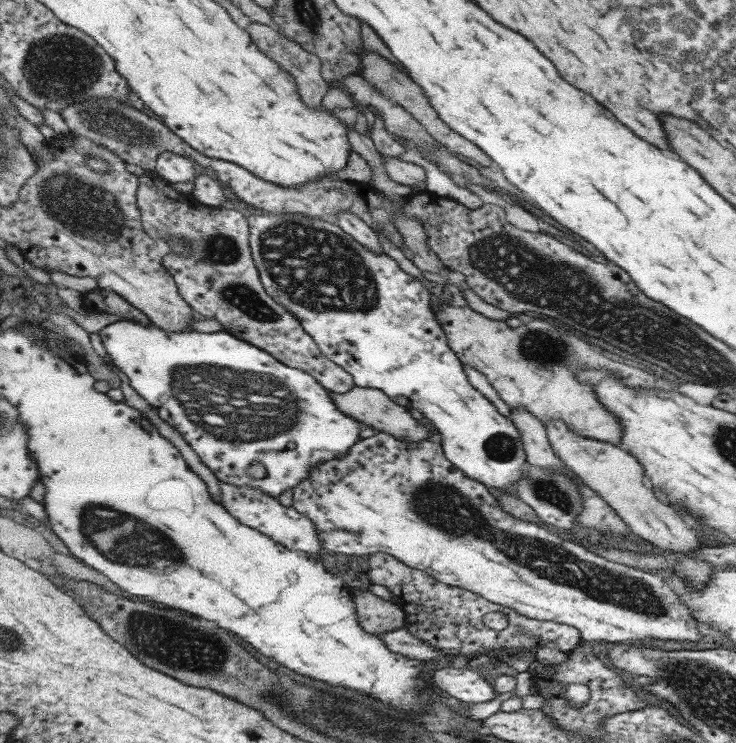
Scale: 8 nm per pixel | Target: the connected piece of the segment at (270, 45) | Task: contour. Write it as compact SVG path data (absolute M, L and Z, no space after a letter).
M253 22L249 23L247 30L252 34L252 39L256 45L269 55L275 62L281 65L289 74L295 77L304 103L311 108L324 108L323 99L330 89L330 84L322 75L322 60L316 54L307 52L298 42L288 39L285 35L273 30L271 26Z

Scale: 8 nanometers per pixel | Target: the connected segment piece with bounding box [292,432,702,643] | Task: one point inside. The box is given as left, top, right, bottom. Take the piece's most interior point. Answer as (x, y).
(386, 495)

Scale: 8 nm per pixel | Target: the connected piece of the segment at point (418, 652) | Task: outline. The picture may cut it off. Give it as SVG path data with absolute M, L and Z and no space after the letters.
M406 627L379 634L381 640L397 654L404 654L409 658L426 661L437 656L446 655L444 652L421 640L416 634L409 632Z

